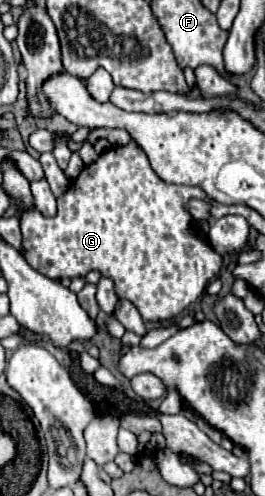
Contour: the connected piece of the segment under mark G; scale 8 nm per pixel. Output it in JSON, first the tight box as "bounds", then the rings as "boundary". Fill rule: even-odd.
{"bounds":[20,140,234,322],"boundary":[[[130,140],[130,144],[126,146],[114,146],[114,148],[108,148],[102,152],[102,156],[86,166],[80,176],[70,184],[68,192],[64,196],[58,198],[58,214],[52,216],[52,218],[46,218],[42,216],[38,210],[28,210],[22,214],[22,220],[20,220],[20,226],[22,226],[22,242],[24,242],[24,258],[26,262],[38,270],[40,274],[48,276],[48,278],[54,278],[54,280],[60,280],[60,278],[74,278],[74,276],[86,276],[90,270],[98,270],[104,278],[110,278],[114,282],[114,290],[118,294],[120,300],[130,300],[142,314],[142,318],[146,322],[164,322],[164,320],[172,320],[176,318],[186,306],[190,306],[198,296],[202,296],[202,292],[206,290],[209,280],[212,280],[214,276],[220,274],[220,266],[222,266],[222,258],[218,258],[218,254],[208,246],[206,240],[202,240],[198,234],[194,234],[192,230],[192,216],[188,214],[186,210],[186,200],[190,198],[200,198],[200,200],[206,200],[210,204],[210,210],[218,210],[218,214],[232,214],[234,212],[234,206],[224,206],[224,204],[218,204],[216,200],[208,198],[206,192],[198,186],[186,186],[186,184],[166,184],[162,182],[154,170],[150,168],[150,162],[146,158],[146,154],[138,148],[138,144],[134,140]]]}

